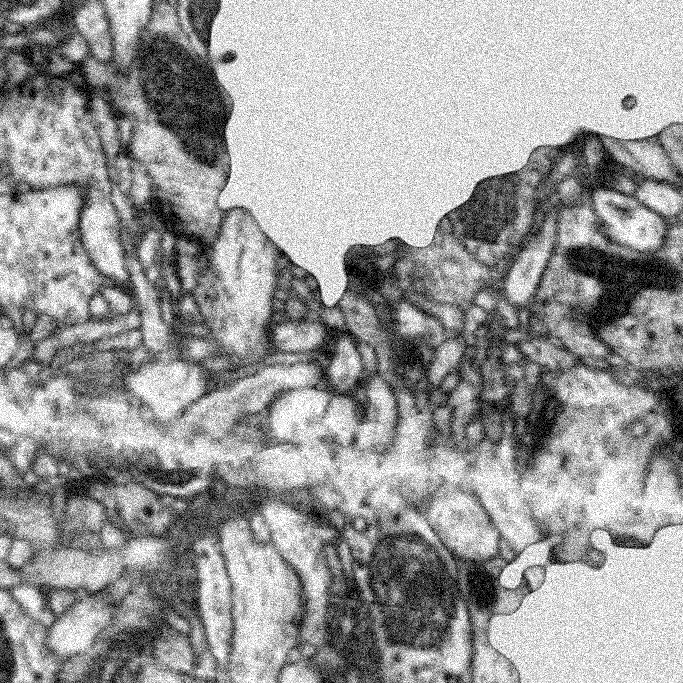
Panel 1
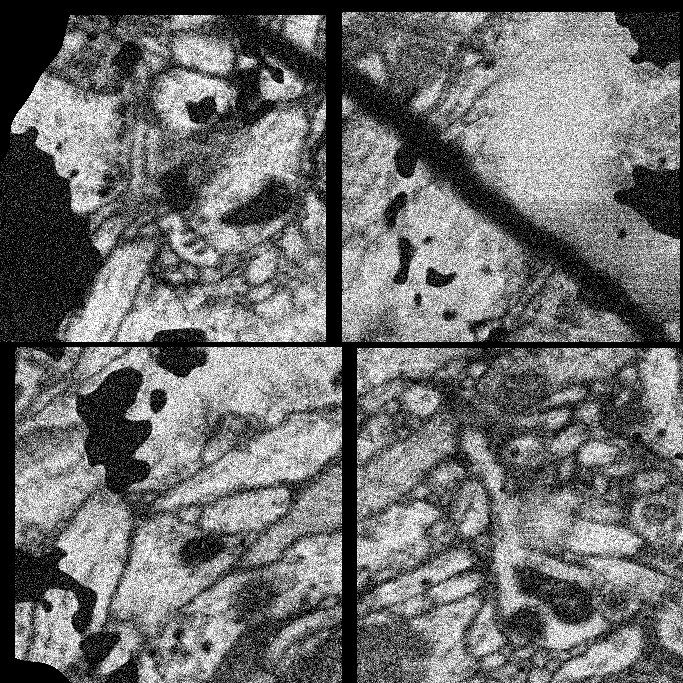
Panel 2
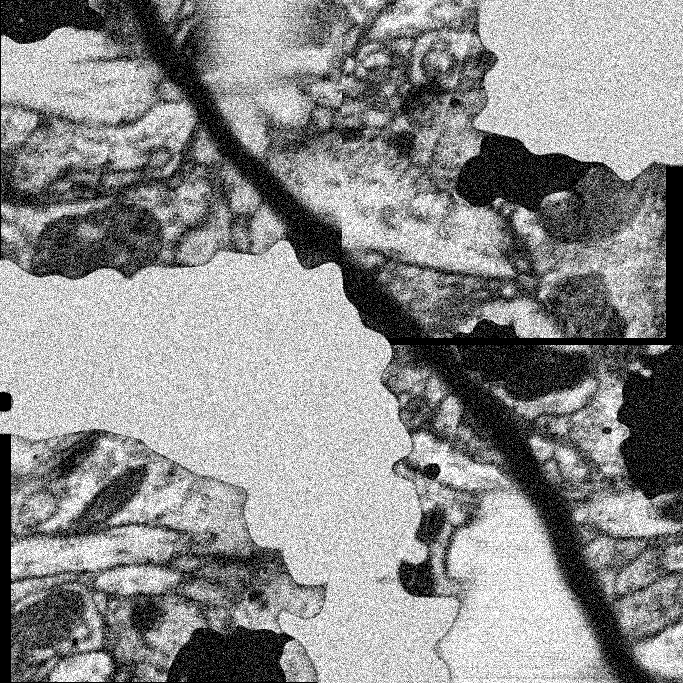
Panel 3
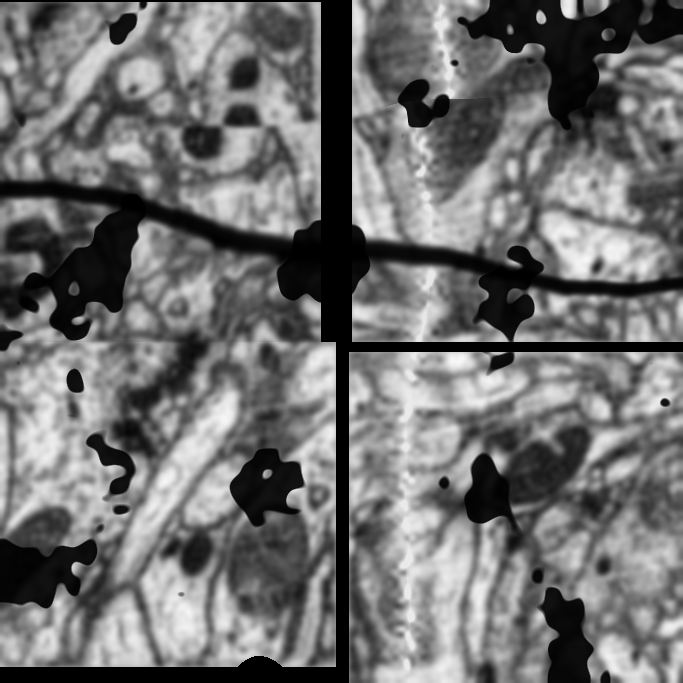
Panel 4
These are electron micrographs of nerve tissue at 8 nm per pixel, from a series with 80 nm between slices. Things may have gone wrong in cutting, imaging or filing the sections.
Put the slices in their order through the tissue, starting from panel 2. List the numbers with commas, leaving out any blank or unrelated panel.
2, 4, 1, 3

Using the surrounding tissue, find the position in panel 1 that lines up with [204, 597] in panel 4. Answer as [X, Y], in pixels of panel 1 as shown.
[473, 623]

